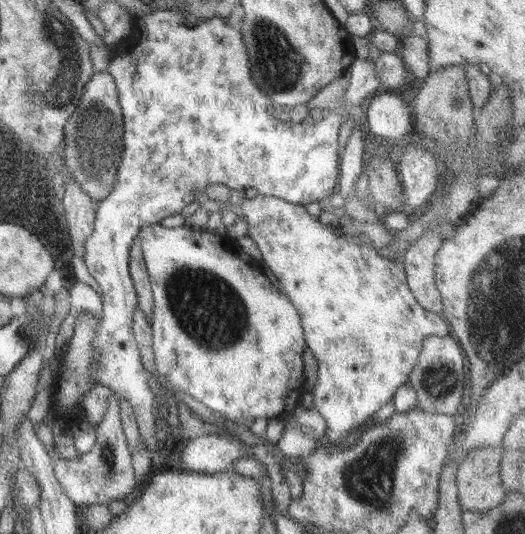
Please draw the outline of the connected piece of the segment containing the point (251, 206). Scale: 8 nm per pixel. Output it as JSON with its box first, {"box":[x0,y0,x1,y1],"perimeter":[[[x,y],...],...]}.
{"box":[240,193,452,447],"perimeter":[[[258,193],[253,199],[244,198],[240,203],[240,209],[244,213],[245,221],[248,223],[248,237],[251,237],[258,245],[262,253],[262,266],[270,268],[274,277],[279,279],[279,288],[288,297],[288,300],[294,305],[300,317],[301,327],[304,331],[305,340],[308,349],[314,354],[318,362],[318,377],[313,387],[308,386],[306,391],[312,395],[314,410],[319,411],[326,421],[327,431],[322,444],[342,447],[342,442],[346,442],[346,437],[360,429],[361,423],[366,423],[370,417],[375,416],[382,405],[393,401],[396,390],[406,384],[410,373],[414,370],[418,359],[420,358],[424,340],[431,336],[447,337],[452,334],[448,321],[444,317],[424,309],[418,304],[415,296],[410,292],[406,281],[404,263],[400,259],[390,260],[378,254],[378,251],[372,245],[366,243],[356,243],[354,237],[346,237],[336,231],[336,228],[324,225],[318,218],[310,215],[306,206],[288,203],[287,201],[272,197],[263,196]]]}

